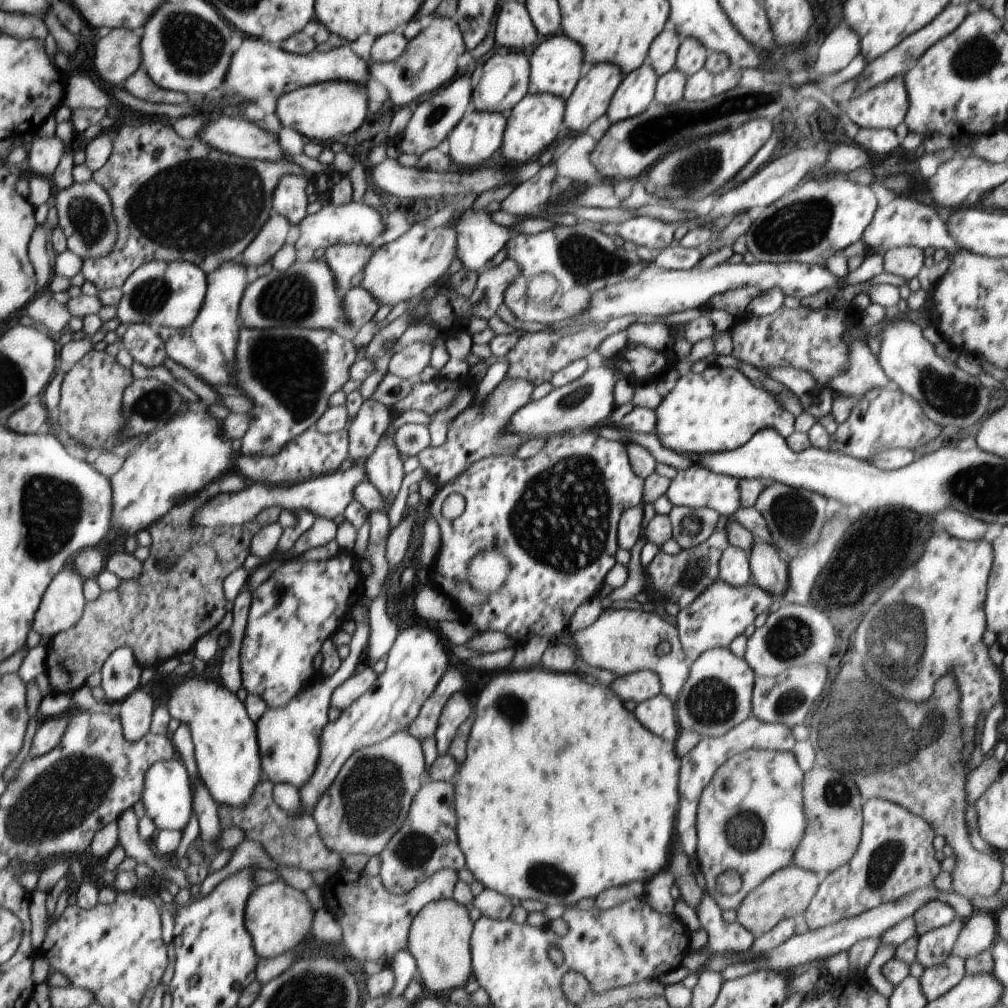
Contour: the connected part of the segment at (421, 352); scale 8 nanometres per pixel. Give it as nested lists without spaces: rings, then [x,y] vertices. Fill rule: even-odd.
[[[425,342],[406,345],[391,354],[385,369],[401,379],[417,379],[420,372],[429,365],[431,349],[432,345]]]

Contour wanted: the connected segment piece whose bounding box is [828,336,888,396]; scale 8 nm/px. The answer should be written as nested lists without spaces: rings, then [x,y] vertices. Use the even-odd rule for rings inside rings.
[[[856,336],[850,348],[851,362],[847,370],[829,380],[828,386],[833,391],[847,396],[860,396],[872,388],[884,387],[888,378],[883,374],[866,342]]]

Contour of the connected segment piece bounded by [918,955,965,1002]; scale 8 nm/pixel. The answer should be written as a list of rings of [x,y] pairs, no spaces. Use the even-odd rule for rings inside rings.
[[[949,955],[941,964],[924,968],[918,980],[924,996],[931,1002],[953,988],[964,975],[964,960]]]

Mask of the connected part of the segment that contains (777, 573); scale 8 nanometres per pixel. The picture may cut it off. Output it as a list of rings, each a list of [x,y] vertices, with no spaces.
[[[755,540],[747,553],[753,584],[779,598],[787,588],[787,560],[771,543]]]

